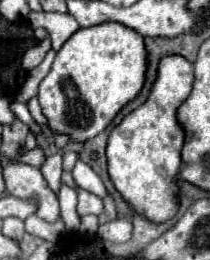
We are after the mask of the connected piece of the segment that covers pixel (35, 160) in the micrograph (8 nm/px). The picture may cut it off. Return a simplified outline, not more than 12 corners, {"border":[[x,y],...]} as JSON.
{"border":[[42,148],[24,150],[20,162],[30,166],[42,166]]}

